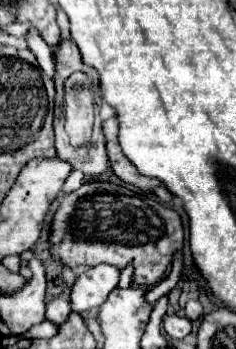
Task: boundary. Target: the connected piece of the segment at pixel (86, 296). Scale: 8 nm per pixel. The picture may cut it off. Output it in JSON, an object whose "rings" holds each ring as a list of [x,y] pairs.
{"rings":[[[99,264],[81,272],[71,292],[71,308],[73,312],[97,310],[107,296],[119,284],[119,268],[109,264]]]}

